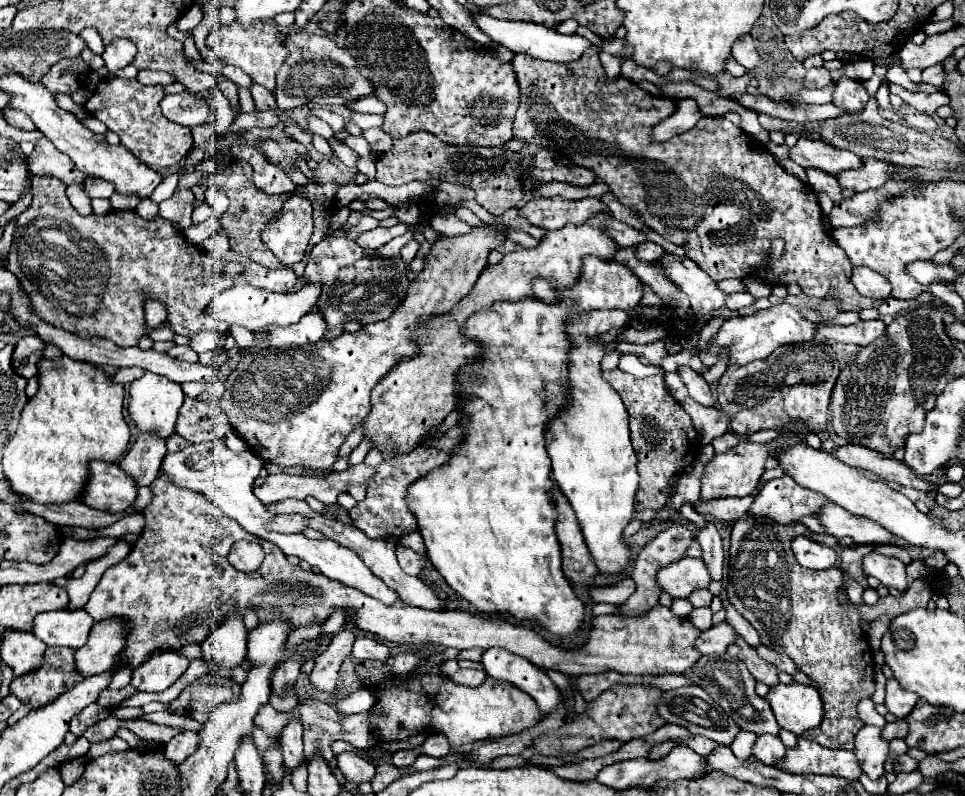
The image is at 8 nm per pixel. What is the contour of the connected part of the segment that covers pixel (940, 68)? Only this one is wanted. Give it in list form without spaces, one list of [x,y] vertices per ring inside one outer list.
[[[936,63],[936,65],[922,71],[922,83],[932,83],[934,87],[942,87],[944,79],[946,79],[944,63]]]

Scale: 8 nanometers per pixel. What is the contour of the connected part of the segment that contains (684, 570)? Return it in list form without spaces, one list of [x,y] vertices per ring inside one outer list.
[[[684,557],[680,563],[672,563],[672,567],[664,567],[660,571],[660,587],[674,597],[690,597],[692,591],[700,587],[708,587],[710,571],[702,559]]]

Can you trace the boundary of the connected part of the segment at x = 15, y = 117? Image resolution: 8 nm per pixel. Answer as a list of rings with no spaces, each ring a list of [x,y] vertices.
[[[6,109],[4,111],[4,117],[6,117],[6,121],[10,123],[10,125],[14,125],[14,127],[18,127],[18,129],[22,129],[22,131],[36,131],[36,125],[32,123],[32,119],[28,119],[24,113],[20,113],[20,111],[12,111],[12,109]]]

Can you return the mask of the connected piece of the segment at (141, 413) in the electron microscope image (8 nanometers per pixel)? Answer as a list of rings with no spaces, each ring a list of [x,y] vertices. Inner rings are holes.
[[[144,371],[144,375],[130,385],[130,417],[138,425],[140,431],[156,431],[160,437],[170,437],[174,433],[174,423],[178,417],[178,409],[184,403],[184,393],[178,383],[170,381],[164,375],[156,375],[152,371]]]

